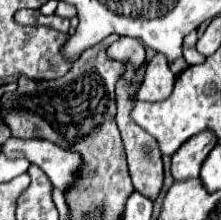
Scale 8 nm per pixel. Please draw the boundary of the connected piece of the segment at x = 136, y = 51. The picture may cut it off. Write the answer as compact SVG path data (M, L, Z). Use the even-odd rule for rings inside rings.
M120 37L108 47L108 57L116 61L130 61L134 67L144 63L144 45L132 37Z

